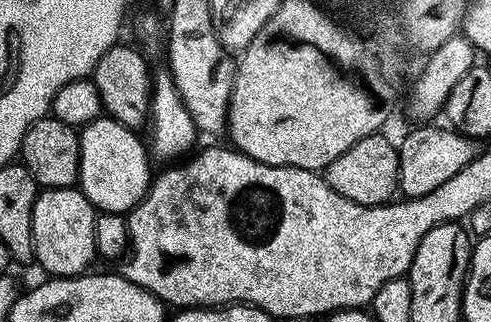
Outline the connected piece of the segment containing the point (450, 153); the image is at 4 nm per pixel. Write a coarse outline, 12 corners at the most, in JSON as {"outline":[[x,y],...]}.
{"outline":[[445,125],[399,143],[397,185],[414,199],[451,181],[475,143]]}

